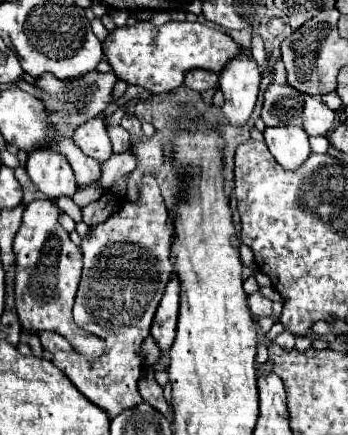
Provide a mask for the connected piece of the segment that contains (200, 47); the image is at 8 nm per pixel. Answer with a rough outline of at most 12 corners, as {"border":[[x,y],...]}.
{"border":[[189,21],[117,27],[103,55],[155,95],[189,69],[219,73],[241,47]]}

